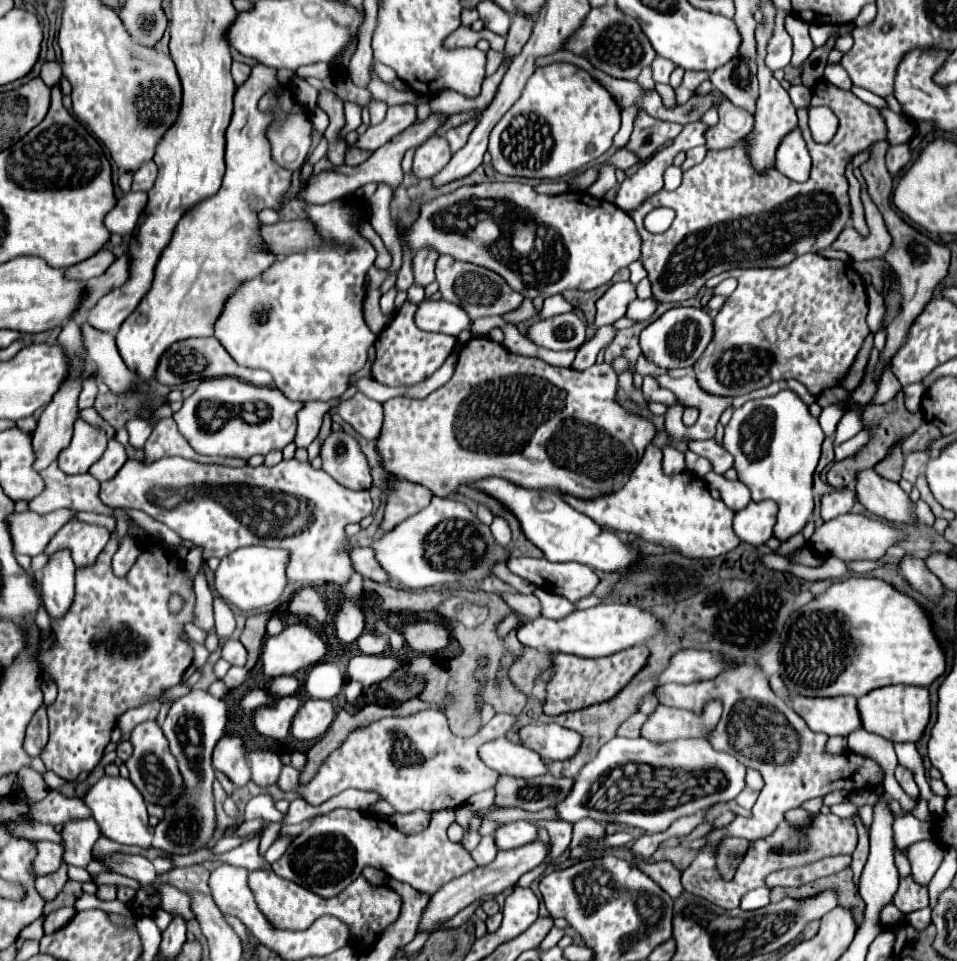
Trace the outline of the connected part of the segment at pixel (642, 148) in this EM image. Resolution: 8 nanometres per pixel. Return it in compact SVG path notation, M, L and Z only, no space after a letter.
M641 112L635 120L635 130L631 134L631 140L627 142L625 150L633 152L639 162L645 162L651 158L667 140L673 140L681 132L681 124L655 120L649 114Z

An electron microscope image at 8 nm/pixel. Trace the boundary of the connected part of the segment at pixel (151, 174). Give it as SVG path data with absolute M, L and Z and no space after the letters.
M151 160L151 162L145 162L135 174L133 174L133 190L143 190L143 192L149 192L155 184L155 178L157 178L157 164Z

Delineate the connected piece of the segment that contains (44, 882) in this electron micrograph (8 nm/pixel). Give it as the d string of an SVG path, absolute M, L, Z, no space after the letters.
M63 864L55 874L39 876L37 878L37 890L39 890L39 894L43 894L43 898L55 900L57 894L63 890L63 886L65 886L67 880L69 880L69 876L67 876L67 864Z

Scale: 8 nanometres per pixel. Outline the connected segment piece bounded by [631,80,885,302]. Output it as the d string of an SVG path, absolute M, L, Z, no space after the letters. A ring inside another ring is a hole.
M819 80L813 88L813 100L811 106L829 106L835 116L839 118L839 128L833 136L831 142L827 144L817 144L811 138L809 126L807 126L807 110L797 110L799 116L799 128L803 132L803 138L807 142L807 150L813 158L813 168L811 168L811 178L803 184L789 180L783 176L775 166L771 166L765 172L757 172L751 166L751 156L749 146L745 138L739 138L735 146L725 148L725 150L707 150L707 156L701 164L689 168L683 174L683 184L673 190L661 194L655 194L655 198L649 198L631 214L635 220L639 234L643 238L643 254L641 262L647 266L647 276L653 286L653 296L659 302L685 302L689 298L695 298L697 292L705 286L705 282L731 268L779 268L789 264L795 256L809 254L809 252L821 252L829 248L841 230L845 228L849 216L851 216L851 206L849 206L849 194L847 194L847 178L845 178L845 166L847 160L863 150L867 150L873 142L885 138L885 122L879 114L877 108L869 106L867 102L859 100L851 90L841 90L833 86L827 80ZM659 206L669 206L677 212L671 228L663 234L651 234L643 226L645 214L649 214L653 208Z

